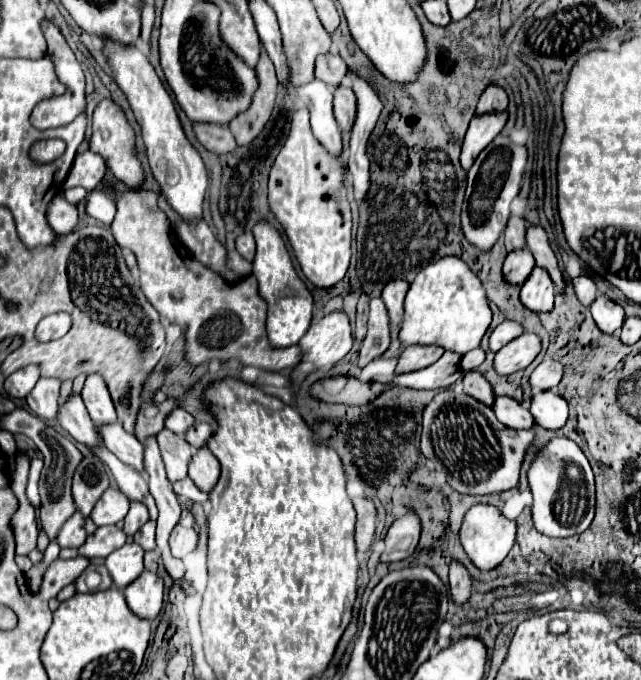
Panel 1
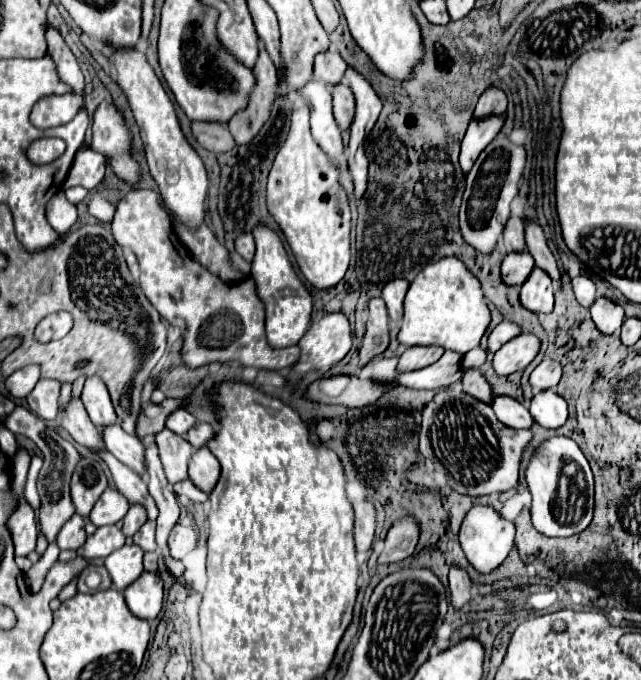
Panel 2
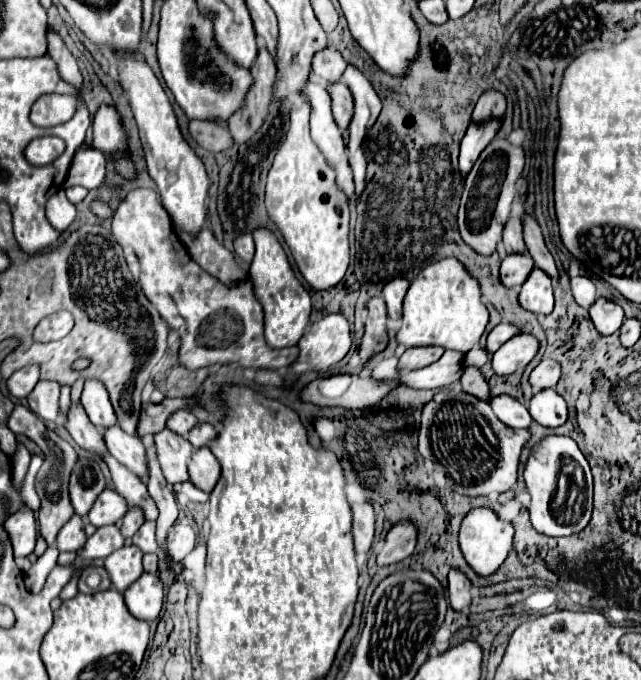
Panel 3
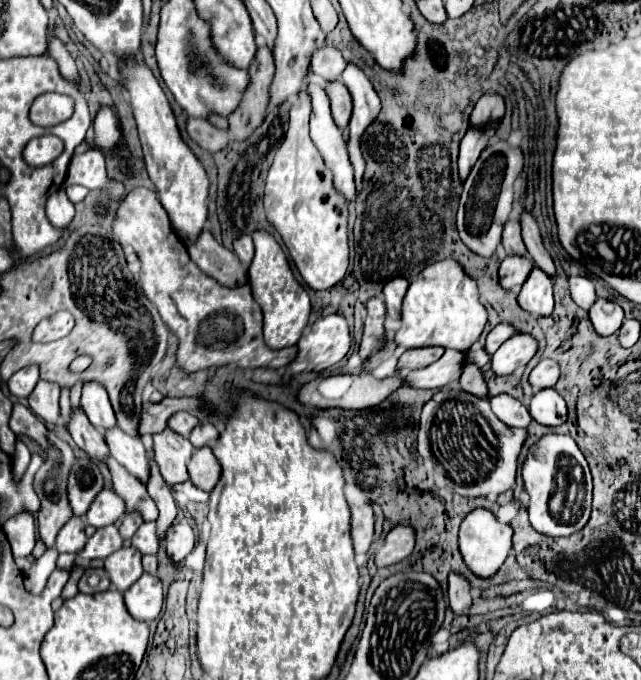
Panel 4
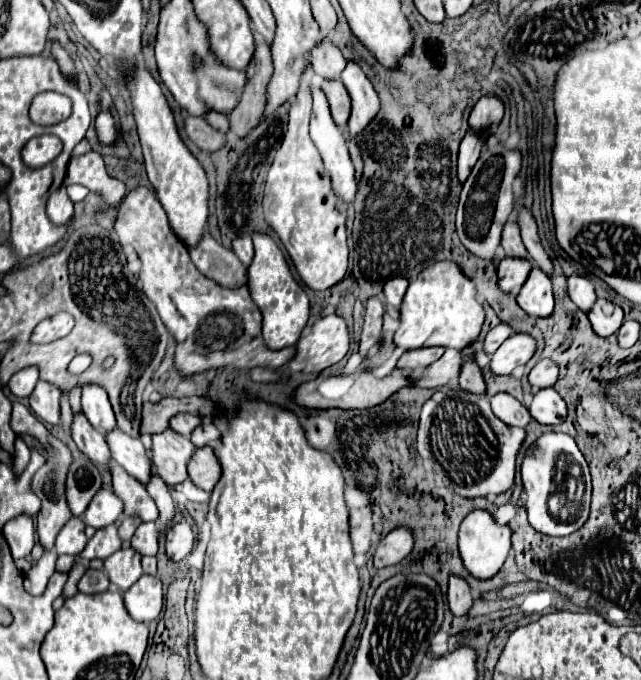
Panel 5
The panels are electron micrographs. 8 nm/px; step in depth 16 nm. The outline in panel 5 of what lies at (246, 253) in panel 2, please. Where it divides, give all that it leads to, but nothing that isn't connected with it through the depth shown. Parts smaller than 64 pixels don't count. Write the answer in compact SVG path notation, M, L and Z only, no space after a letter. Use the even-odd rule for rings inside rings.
M240 236L232 242L232 248L234 248L234 254L240 258L240 262L244 266L248 266L254 258L254 246L252 246L252 238L250 236Z

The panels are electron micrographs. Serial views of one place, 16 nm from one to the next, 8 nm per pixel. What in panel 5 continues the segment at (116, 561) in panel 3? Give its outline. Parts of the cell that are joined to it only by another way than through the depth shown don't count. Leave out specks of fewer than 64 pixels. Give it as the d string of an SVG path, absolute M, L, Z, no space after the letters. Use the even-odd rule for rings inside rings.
M124 546L104 560L104 570L118 592L126 592L142 576L140 558L142 556L136 550Z

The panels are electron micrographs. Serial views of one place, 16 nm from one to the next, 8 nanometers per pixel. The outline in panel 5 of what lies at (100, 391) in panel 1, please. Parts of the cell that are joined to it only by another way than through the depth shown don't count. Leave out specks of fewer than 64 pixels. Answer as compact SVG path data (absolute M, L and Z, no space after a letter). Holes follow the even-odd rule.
M86 384L82 388L82 412L86 414L88 422L100 432L116 428L116 418L108 394L98 384Z

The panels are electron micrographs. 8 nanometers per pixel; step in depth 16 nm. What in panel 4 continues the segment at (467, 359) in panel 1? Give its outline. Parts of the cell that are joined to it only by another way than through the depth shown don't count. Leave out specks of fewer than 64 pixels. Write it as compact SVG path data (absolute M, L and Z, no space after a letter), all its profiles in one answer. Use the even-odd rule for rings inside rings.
M476 347L470 350L470 353L468 354L468 361L475 362L479 368L482 368L490 361L490 356L483 348Z

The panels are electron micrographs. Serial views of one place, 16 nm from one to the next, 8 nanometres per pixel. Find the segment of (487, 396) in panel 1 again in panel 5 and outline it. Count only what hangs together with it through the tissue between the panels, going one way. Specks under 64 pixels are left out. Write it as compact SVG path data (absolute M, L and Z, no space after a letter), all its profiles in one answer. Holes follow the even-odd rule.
M472 348L462 350L462 372L460 372L460 388L472 394L486 394L486 384L482 378L480 368L476 362L470 358Z

